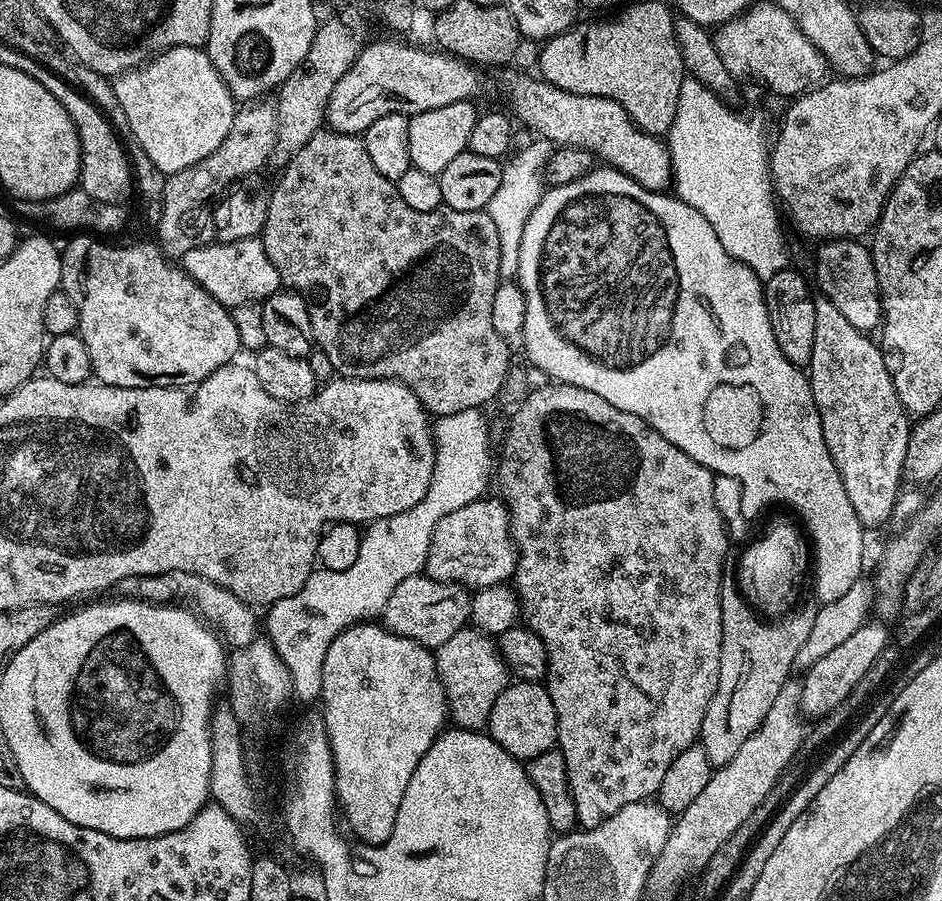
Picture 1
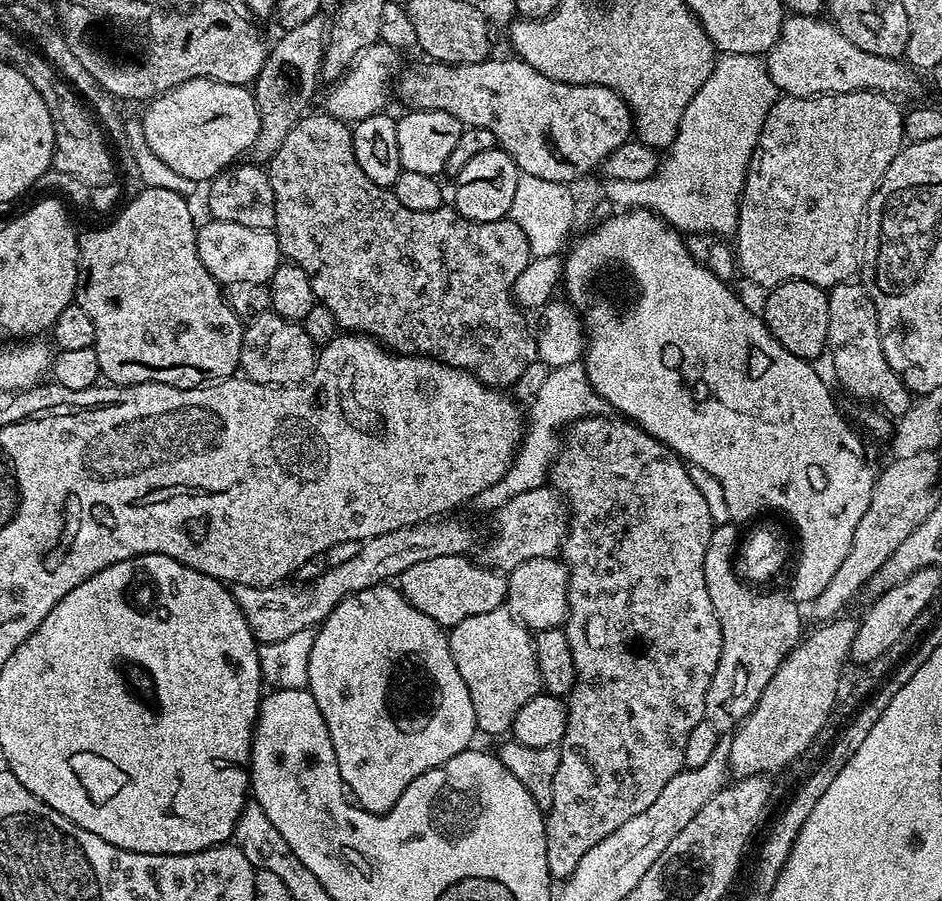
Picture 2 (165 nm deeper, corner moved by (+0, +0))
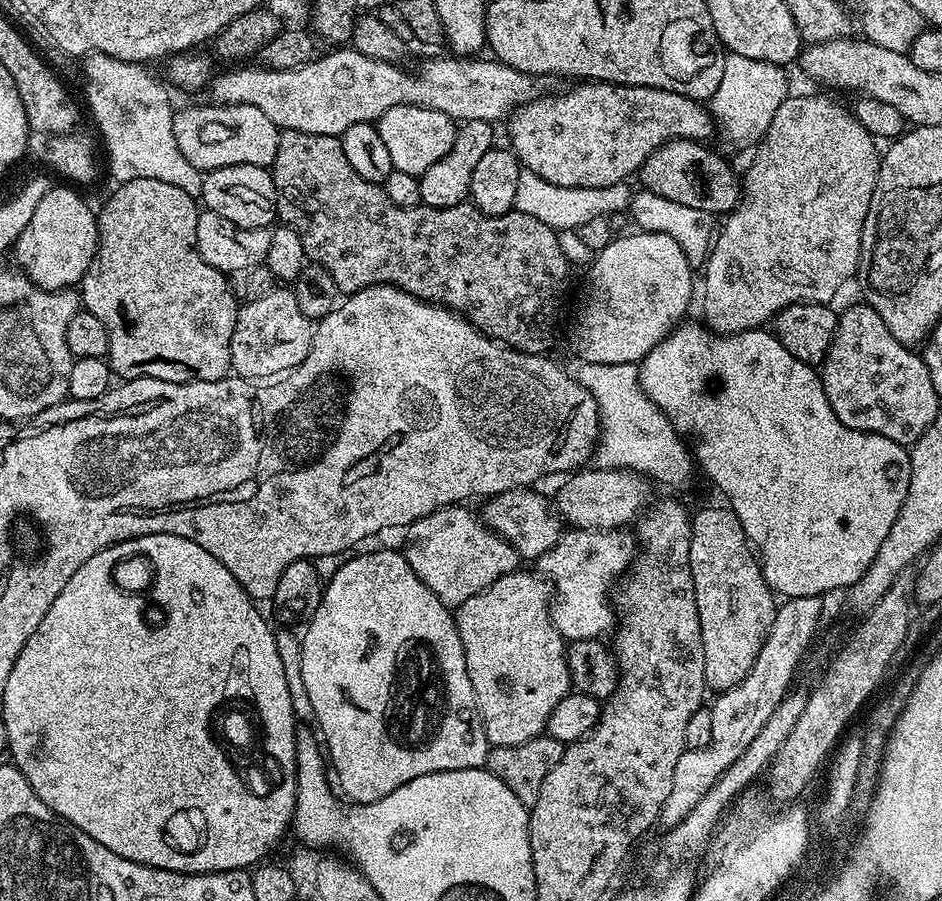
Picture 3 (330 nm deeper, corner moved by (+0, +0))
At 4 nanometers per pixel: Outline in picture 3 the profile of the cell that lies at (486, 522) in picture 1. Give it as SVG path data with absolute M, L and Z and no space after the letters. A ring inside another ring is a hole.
M588 466L571 473L565 480L568 481L560 488L558 512L567 523L568 520L572 523L569 525L573 529L585 528L595 532L623 529L628 526L624 524L631 525L654 500L649 477L642 472L633 472L630 468Z

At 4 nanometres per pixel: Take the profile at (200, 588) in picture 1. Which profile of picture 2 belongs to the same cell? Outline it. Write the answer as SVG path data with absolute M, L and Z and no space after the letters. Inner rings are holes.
M448 514L443 518L402 526L398 530L390 530L390 534L378 534L363 541L353 556L338 561L329 572L324 572L317 578L316 584L308 584L305 588L291 588L291 583L281 582L271 588L234 584L230 591L257 642L282 642L282 638L290 638L290 634L298 634L298 630L315 629L323 624L334 606L338 606L338 602L350 594L395 581L403 572L410 570L410 566L418 566L418 562L471 553L475 544L475 526L468 520L459 520L456 514Z

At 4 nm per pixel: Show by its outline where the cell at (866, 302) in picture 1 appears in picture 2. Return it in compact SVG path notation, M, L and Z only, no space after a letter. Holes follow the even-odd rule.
M863 283L835 284L828 292L830 326L828 327L827 355L832 355L832 368L836 376L856 396L869 400L869 405L883 410L889 417L899 418L911 407L914 396L894 374L890 362L882 354L876 307L864 289Z

